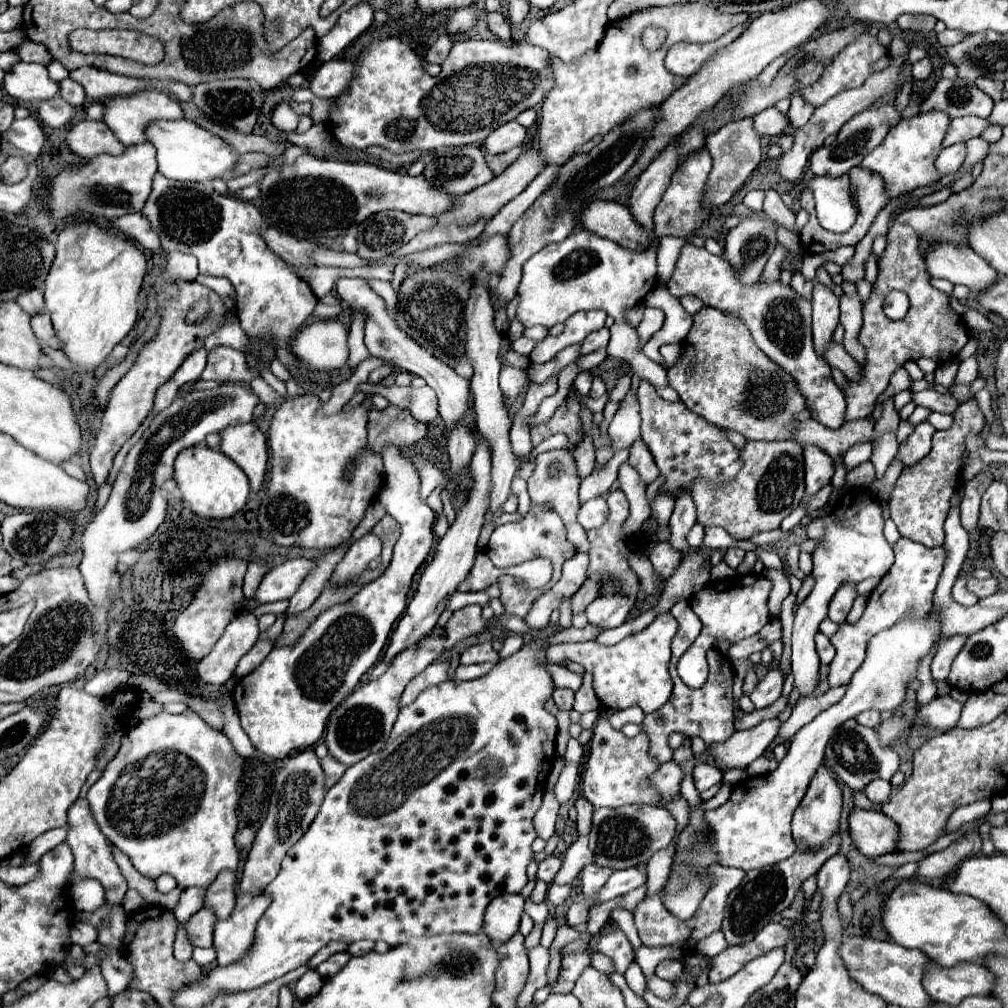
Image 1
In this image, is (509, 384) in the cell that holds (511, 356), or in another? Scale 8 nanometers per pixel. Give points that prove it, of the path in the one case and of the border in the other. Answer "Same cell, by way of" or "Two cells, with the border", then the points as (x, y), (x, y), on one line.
Two cells, with the border (504, 363), (513, 366), (514, 368), (520, 368), (521, 370), (527, 371)

